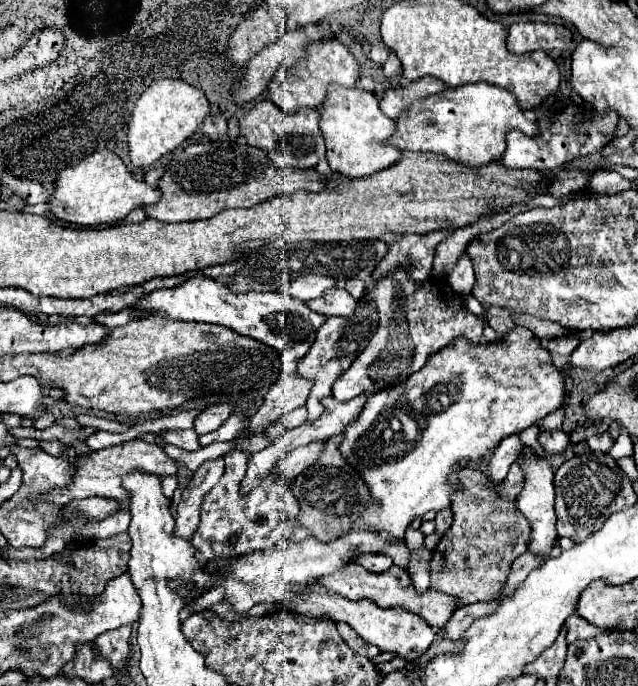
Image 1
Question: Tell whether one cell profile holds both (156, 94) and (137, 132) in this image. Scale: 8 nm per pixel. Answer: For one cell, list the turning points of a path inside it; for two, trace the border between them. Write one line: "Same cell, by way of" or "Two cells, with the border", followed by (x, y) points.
Same cell, by way of (149, 112)

